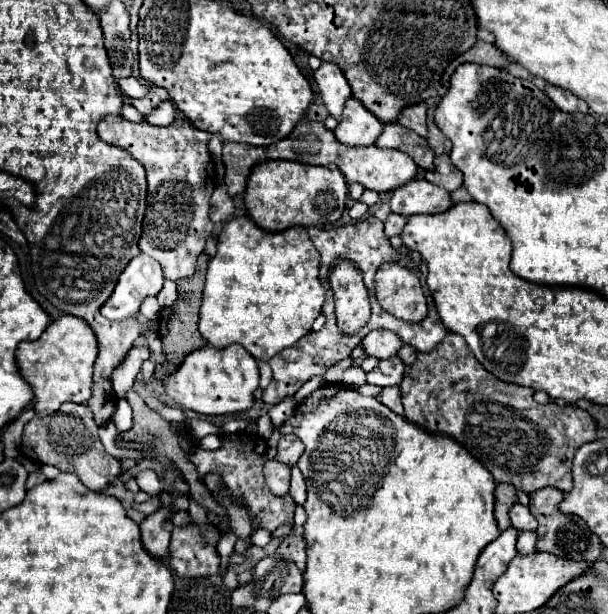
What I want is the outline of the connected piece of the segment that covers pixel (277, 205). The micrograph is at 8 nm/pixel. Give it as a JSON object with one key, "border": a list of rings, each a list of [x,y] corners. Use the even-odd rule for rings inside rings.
{"border":[[[269,160],[253,166],[245,206],[251,220],[267,232],[279,232],[291,226],[317,226],[341,218],[347,202],[347,180],[337,166],[311,166],[291,160]]]}

